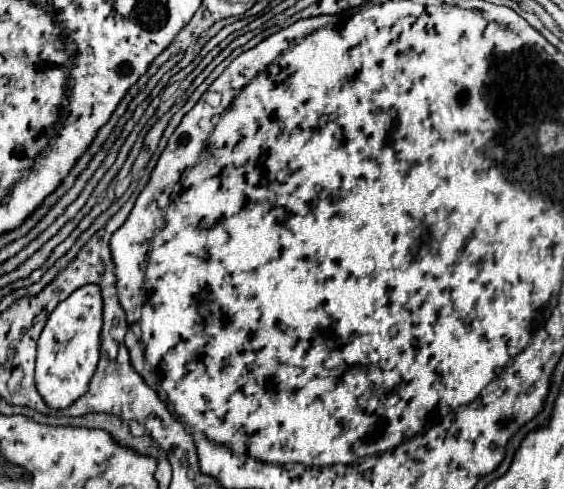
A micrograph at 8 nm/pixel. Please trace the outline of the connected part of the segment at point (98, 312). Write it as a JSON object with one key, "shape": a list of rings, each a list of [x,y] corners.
{"shape":[[[97,285],[79,287],[47,319],[37,341],[35,383],[49,407],[65,409],[87,391],[100,358],[102,324],[101,291]]]}

